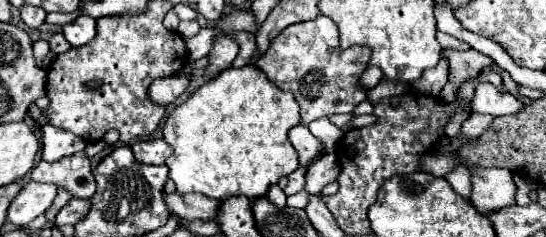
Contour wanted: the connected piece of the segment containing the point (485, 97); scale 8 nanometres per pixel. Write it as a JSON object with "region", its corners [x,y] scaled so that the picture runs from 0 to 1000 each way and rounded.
{"region":[[[877,350],[870,367],[870,409],[863,435],[863,460],[874,477],[896,477],[896,485],[936,485],[936,477],[951,477],[962,443],[936,409],[929,384],[918,384],[910,367],[903,367],[899,350]]]}

